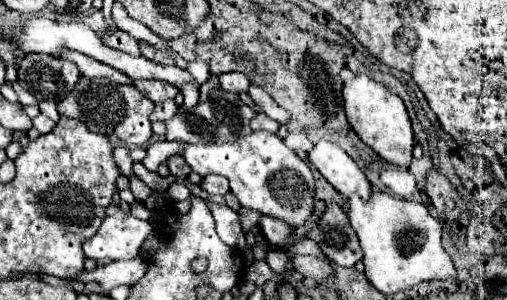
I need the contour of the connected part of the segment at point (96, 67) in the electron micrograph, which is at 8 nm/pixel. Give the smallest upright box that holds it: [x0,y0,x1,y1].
[59,49,131,83]

